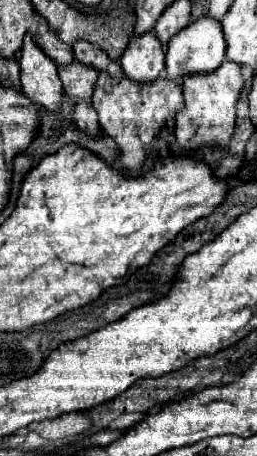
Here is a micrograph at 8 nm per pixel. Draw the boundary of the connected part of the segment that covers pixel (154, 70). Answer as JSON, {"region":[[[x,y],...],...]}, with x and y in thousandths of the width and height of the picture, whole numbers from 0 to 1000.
{"region":[[[599,72],[521,81],[467,125],[475,156],[529,182],[591,182],[638,156],[638,112]]]}

